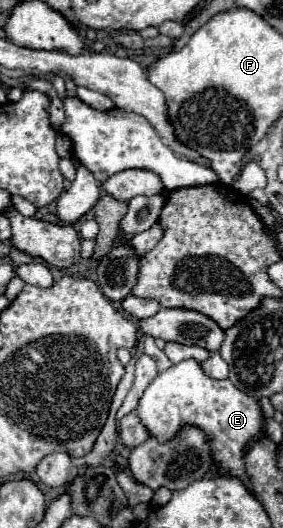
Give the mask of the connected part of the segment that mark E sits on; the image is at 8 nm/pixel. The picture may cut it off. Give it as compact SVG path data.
M194 359L172 365L170 369L156 375L156 379L146 387L136 415L142 419L144 427L150 431L158 443L168 443L186 425L194 425L204 431L210 441L212 465L216 465L218 475L236 477L246 487L250 487L250 477L246 475L246 447L262 437L262 409L256 399L248 397L244 391L236 389L230 379L210 379L204 375L202 367Z

